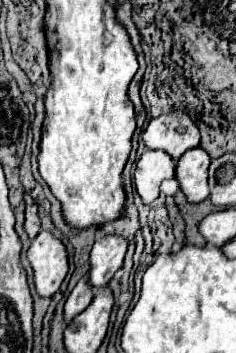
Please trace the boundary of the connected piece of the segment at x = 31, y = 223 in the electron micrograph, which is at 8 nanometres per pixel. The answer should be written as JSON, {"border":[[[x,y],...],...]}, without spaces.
{"border":[[[25,194],[23,200],[25,200],[25,204],[27,204],[27,208],[25,208],[25,224],[23,224],[23,226],[25,226],[25,232],[29,234],[29,238],[35,238],[37,232],[39,232],[37,204],[35,204],[35,200],[33,200],[29,194]]]}

